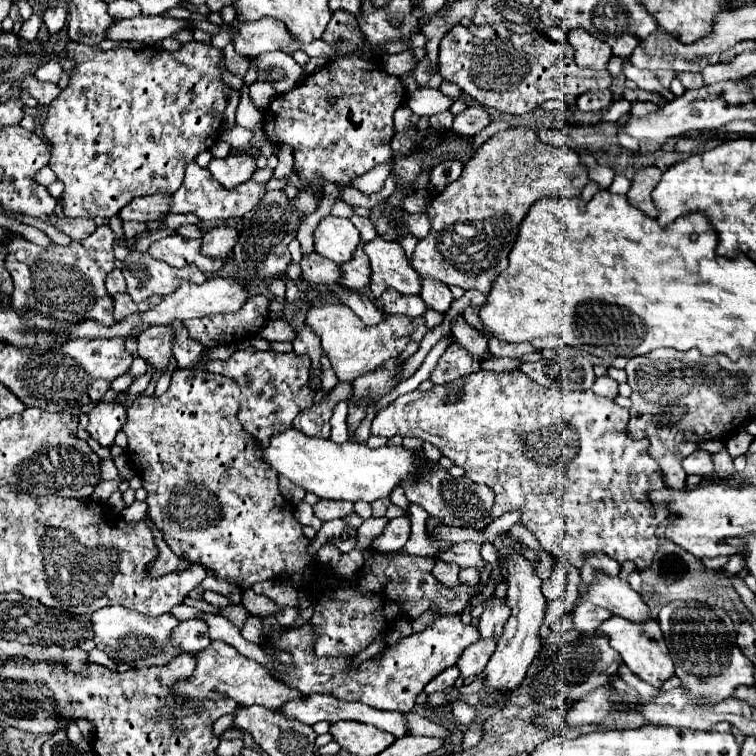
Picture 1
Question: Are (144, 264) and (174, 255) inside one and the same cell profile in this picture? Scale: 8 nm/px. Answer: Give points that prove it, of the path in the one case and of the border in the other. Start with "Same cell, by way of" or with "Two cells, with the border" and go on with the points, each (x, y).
Two cells, with the border (148, 252), (149, 255), (153, 256), (153, 259), (165, 261), (171, 267), (183, 268), (193, 264), (205, 274)

